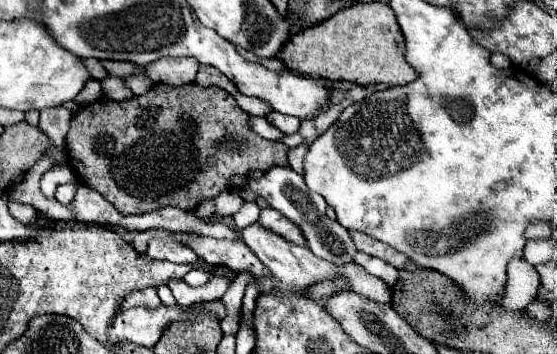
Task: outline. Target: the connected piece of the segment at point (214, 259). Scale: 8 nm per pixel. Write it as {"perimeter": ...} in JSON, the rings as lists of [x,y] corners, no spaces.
{"perimeter":[[[197,237],[181,241],[189,249],[197,253],[199,259],[215,265],[215,267],[227,267],[233,271],[251,271],[255,277],[261,277],[265,273],[263,263],[257,259],[257,255],[245,245],[241,237],[235,239],[213,239],[213,237]]]}

